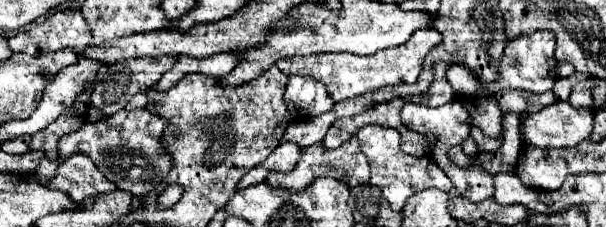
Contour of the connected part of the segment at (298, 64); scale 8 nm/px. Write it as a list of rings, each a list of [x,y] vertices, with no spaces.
[[[423,28],[415,30],[407,42],[401,46],[393,46],[389,50],[379,50],[377,54],[369,58],[357,58],[355,54],[313,54],[309,58],[283,58],[277,62],[281,72],[285,74],[299,74],[299,76],[311,76],[317,82],[323,82],[329,96],[333,102],[343,102],[347,98],[353,98],[357,94],[363,94],[367,90],[379,90],[383,86],[393,86],[393,84],[413,84],[417,76],[421,74],[423,58],[425,54],[441,42],[441,34],[433,28]]]

